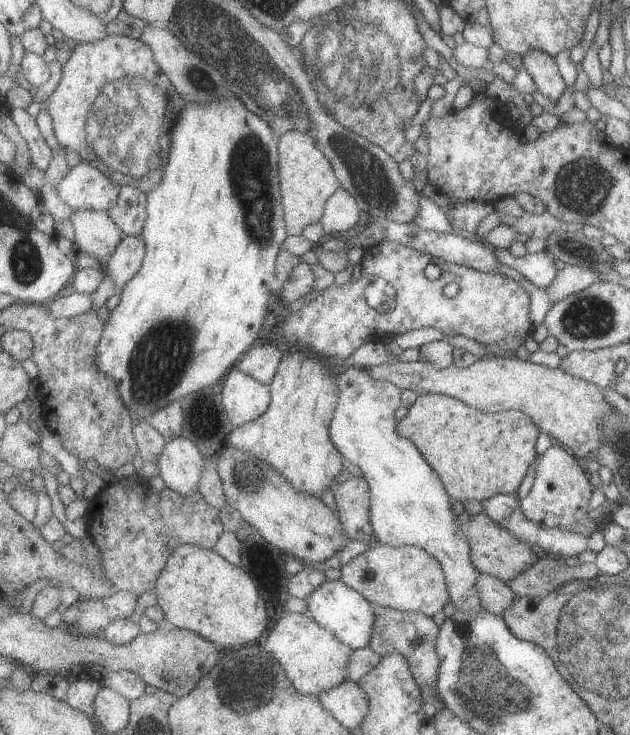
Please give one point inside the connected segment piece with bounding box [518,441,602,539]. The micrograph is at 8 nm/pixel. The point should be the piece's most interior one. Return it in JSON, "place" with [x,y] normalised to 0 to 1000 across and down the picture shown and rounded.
{"place":[889,676]}

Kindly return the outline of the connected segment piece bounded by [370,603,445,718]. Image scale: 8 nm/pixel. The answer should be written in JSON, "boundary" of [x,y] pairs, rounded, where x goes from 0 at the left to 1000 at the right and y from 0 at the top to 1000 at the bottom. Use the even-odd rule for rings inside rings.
{"boundary":[[[595,822],[597,857],[590,865],[587,880],[602,891],[638,887],[651,898],[663,931],[671,937],[676,952],[675,966],[679,976],[690,977],[706,963],[705,952],[695,941],[702,899],[695,887],[695,871],[702,854],[686,838],[673,833],[638,831]]]}

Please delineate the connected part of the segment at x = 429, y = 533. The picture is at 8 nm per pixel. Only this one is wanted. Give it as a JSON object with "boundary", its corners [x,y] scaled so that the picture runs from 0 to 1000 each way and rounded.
{"boundary":[[[554,499],[546,509],[535,512],[540,525],[540,554],[533,558],[527,574],[527,599],[552,629],[567,633],[587,656],[590,667],[590,710],[600,736],[627,746],[663,743],[703,766],[710,780],[711,801],[717,820],[733,833],[762,833],[762,807],[756,803],[756,789],[763,778],[749,767],[748,740],[743,737],[737,716],[727,713],[725,702],[717,694],[717,679],[705,664],[702,648],[683,633],[678,622],[663,610],[657,599],[635,590],[635,571],[630,566],[641,554],[640,529],[621,518],[606,518],[590,512],[587,503]]]}

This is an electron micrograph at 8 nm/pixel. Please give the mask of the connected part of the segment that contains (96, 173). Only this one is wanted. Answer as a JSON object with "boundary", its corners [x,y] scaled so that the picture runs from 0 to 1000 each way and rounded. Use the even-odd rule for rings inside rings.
{"boundary":[[[132,219],[90,252],[89,263],[119,286],[175,287],[190,272],[194,249]]]}

